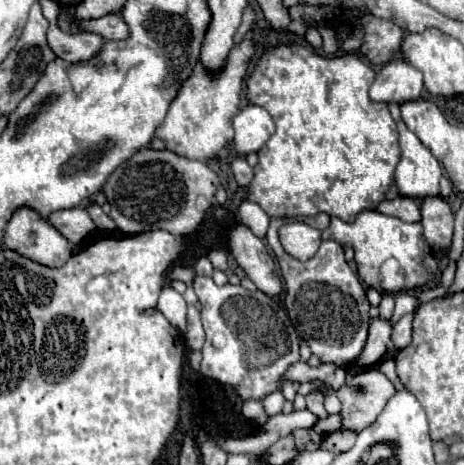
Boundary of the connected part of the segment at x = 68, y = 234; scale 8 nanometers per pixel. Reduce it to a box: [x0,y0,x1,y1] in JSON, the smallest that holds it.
[48,206,96,244]

